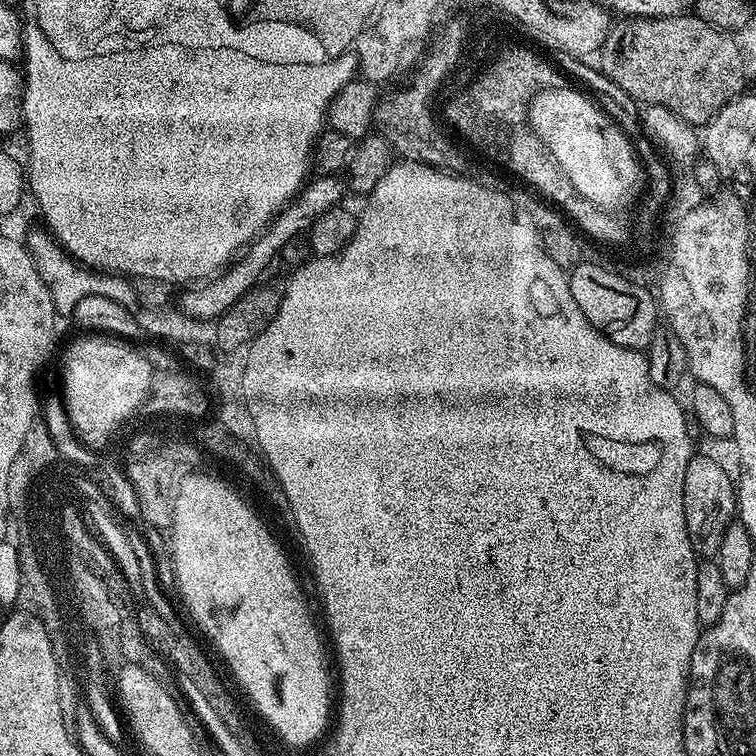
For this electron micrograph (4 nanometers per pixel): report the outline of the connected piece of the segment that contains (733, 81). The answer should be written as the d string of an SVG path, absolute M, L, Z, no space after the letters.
M659 17L631 19L609 31L598 59L603 74L610 77L633 101L641 105L666 106L695 128L707 125L725 105L744 92L740 87L740 56L736 48L724 40L719 32L714 32L697 20L663 22Z

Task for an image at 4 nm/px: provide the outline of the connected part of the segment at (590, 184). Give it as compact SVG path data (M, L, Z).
M572 86L560 89L546 88L537 91L533 96L531 104L528 105L527 122L537 138L548 148L549 154L559 156L560 164L567 168L569 176L575 180L574 187L580 188L581 192L587 193L595 201L601 201L604 204L626 198L630 192L629 187L636 180L636 164L633 163L636 156L634 145L632 146L628 141L631 139L615 120L601 113L595 100Z

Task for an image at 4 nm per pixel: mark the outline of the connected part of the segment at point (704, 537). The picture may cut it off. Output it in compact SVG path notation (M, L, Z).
M693 455L686 466L684 479L684 513L686 530L690 534L692 549L697 557L712 558L722 544L724 532L734 522L736 486L733 477L712 456Z

